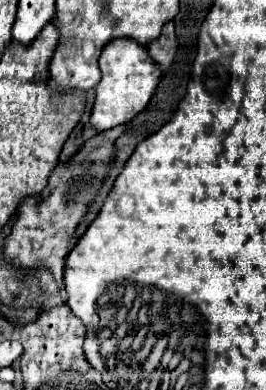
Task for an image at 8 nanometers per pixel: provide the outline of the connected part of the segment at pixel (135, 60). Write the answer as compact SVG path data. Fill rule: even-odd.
M114 39L110 41L100 55L102 79L96 85L96 99L90 113L90 123L96 131L106 131L110 127L122 125L138 115L150 101L160 81L162 71L148 55L148 49L136 43L134 39Z

